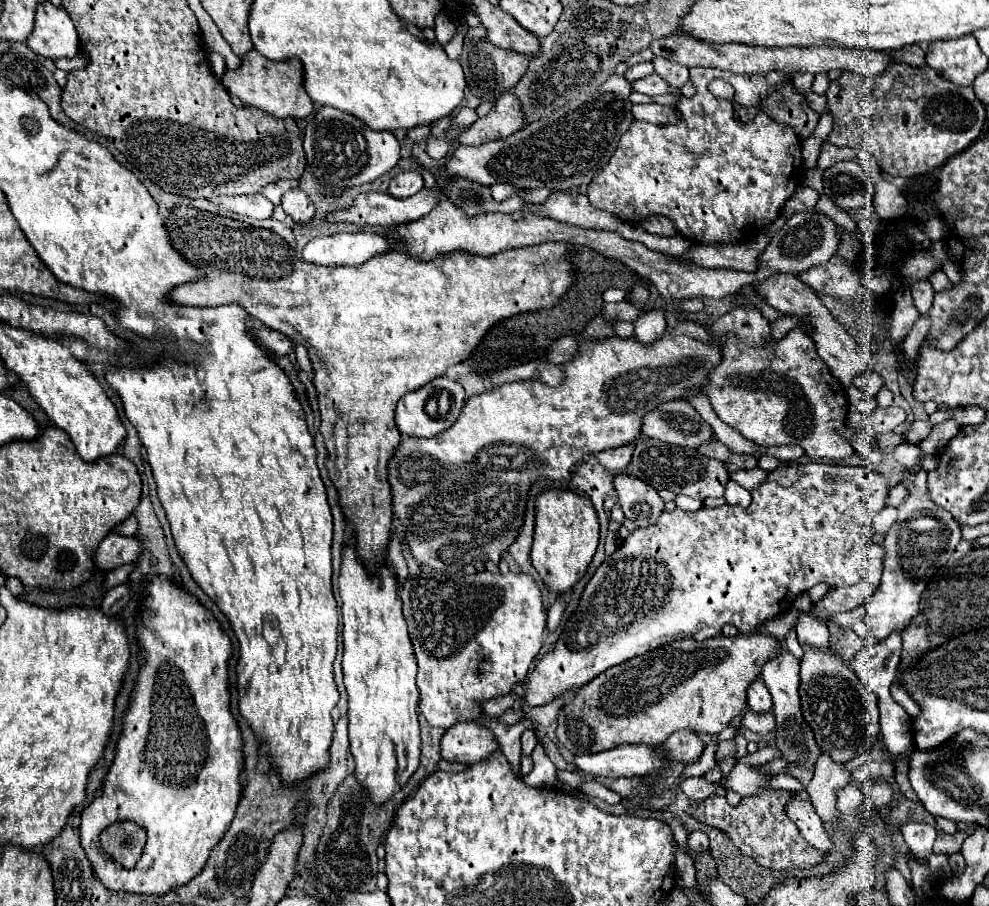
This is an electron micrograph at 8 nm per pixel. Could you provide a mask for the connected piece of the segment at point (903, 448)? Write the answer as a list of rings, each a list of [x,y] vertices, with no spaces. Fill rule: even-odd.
[[[902,442],[892,450],[892,456],[896,462],[900,462],[904,468],[912,468],[916,466],[922,458],[920,458],[920,446],[918,444],[910,444],[910,442]]]

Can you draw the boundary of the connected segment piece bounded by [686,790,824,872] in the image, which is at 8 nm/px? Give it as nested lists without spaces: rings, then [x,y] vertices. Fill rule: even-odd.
[[[768,790],[768,794],[762,794],[760,798],[742,798],[740,806],[730,806],[726,798],[712,796],[708,800],[702,800],[700,804],[686,810],[690,818],[696,818],[700,824],[708,824],[710,828],[716,828],[724,832],[732,844],[742,850],[742,854],[756,860],[758,866],[782,872],[782,870],[810,870],[816,864],[824,862],[824,852],[808,844],[798,826],[788,818],[786,804],[794,798],[788,790]]]

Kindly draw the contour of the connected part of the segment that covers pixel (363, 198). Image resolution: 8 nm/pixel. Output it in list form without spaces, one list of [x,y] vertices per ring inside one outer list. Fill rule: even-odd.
[[[422,188],[418,194],[410,196],[410,198],[394,198],[390,194],[378,194],[378,192],[366,192],[366,194],[358,194],[352,202],[352,206],[348,208],[340,208],[340,210],[332,210],[326,214],[324,222],[326,224],[354,224],[354,226],[394,226],[394,224],[404,224],[404,222],[414,222],[418,218],[424,218],[438,202],[438,194],[436,192],[428,192],[426,188]]]

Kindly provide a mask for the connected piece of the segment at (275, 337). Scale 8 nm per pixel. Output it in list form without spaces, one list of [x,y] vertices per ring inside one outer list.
[[[252,328],[252,332],[260,340],[260,344],[268,348],[270,354],[292,354],[294,352],[292,340],[288,340],[284,334],[272,328]]]

